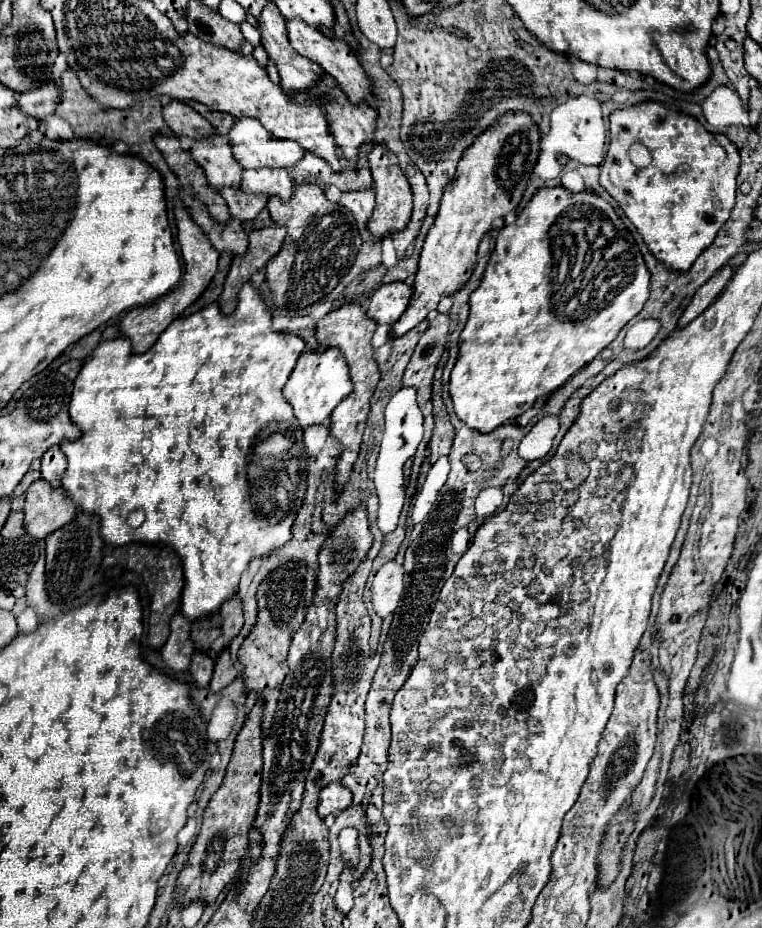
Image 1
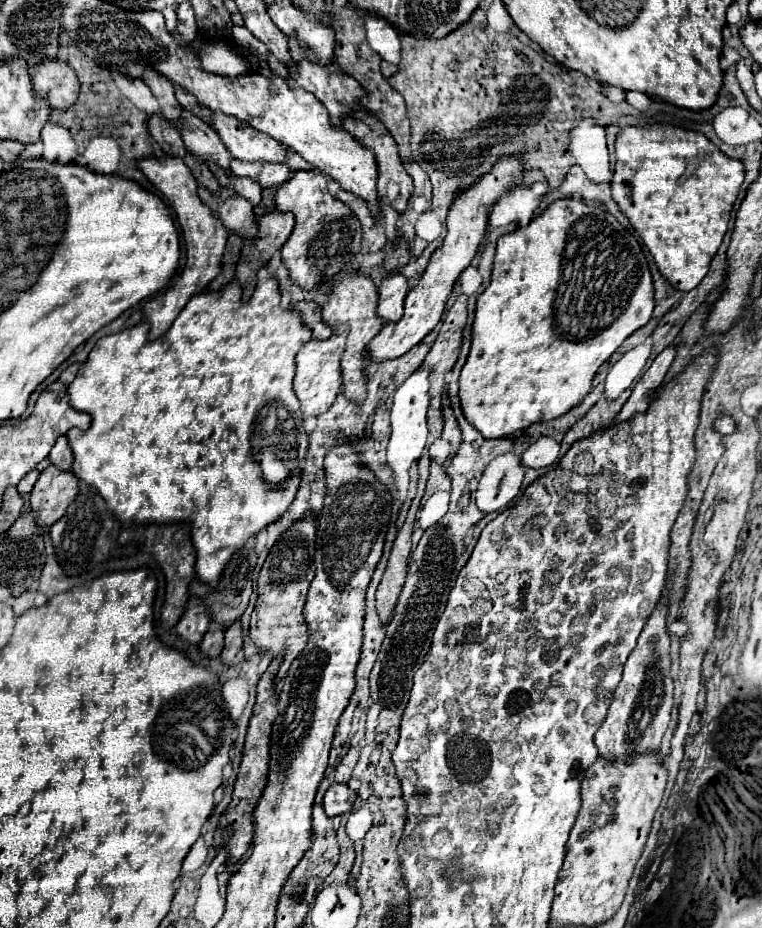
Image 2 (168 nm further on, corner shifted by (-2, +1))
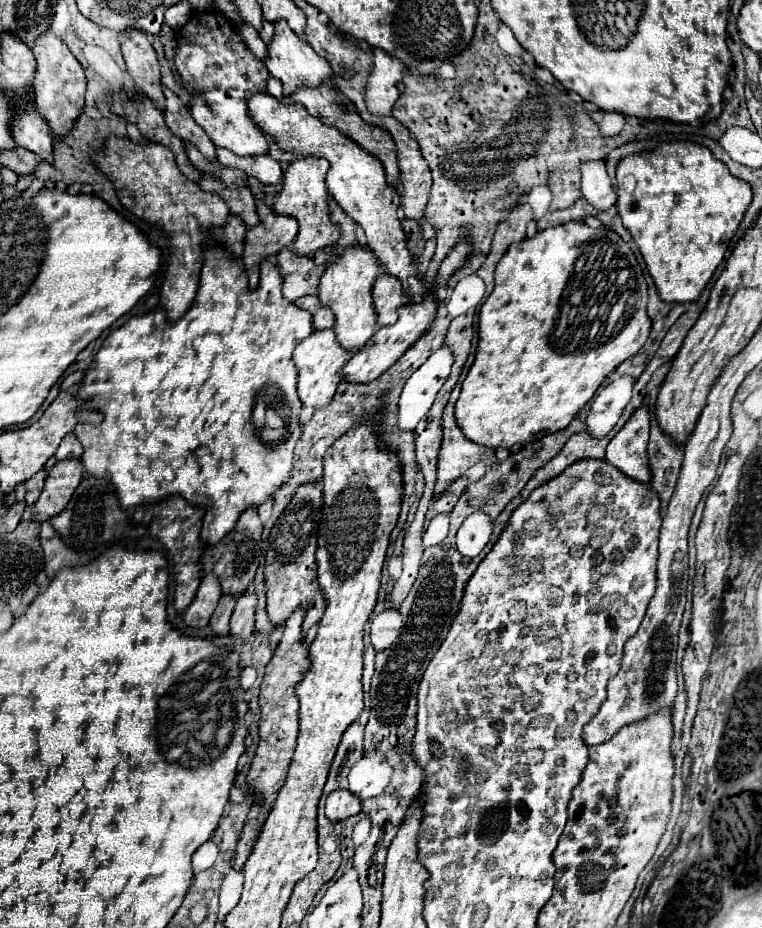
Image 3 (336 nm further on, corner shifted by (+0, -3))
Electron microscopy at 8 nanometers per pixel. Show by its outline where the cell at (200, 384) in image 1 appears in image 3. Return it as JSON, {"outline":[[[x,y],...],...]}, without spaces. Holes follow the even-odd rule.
{"outline":[[[208,241],[208,251],[204,253],[204,267],[202,267],[202,275],[200,275],[200,287],[196,293],[196,299],[192,303],[192,307],[186,311],[184,317],[180,317],[174,323],[166,323],[164,321],[164,311],[162,309],[154,309],[142,317],[134,317],[128,323],[124,323],[122,327],[118,327],[116,331],[112,331],[100,351],[96,353],[90,371],[86,373],[78,391],[78,399],[82,399],[82,407],[80,409],[94,409],[98,413],[104,415],[104,421],[100,425],[78,425],[74,429],[74,435],[78,437],[78,441],[84,447],[82,453],[82,465],[84,469],[96,477],[96,479],[108,479],[114,487],[116,487],[116,495],[118,495],[118,503],[122,509],[130,509],[130,507],[140,507],[140,505],[148,505],[148,503],[160,503],[164,499],[168,499],[170,495],[182,495],[188,503],[194,505],[206,505],[206,515],[202,519],[202,531],[200,531],[200,539],[208,545],[214,547],[218,541],[222,541],[238,523],[240,515],[250,509],[250,507],[260,507],[262,503],[266,503],[280,487],[282,483],[290,477],[292,471],[292,455],[294,455],[294,445],[300,439],[300,399],[296,395],[296,367],[292,363],[292,351],[296,347],[296,343],[300,343],[302,339],[306,339],[314,329],[312,329],[312,315],[300,307],[296,307],[294,303],[290,303],[288,299],[282,297],[282,275],[276,269],[274,263],[264,261],[260,267],[260,285],[256,291],[250,291],[246,285],[246,273],[242,267],[242,261],[236,259],[236,263],[232,263],[232,259],[228,259],[228,255],[224,255],[224,251],[216,251],[216,243]],[[260,407],[264,413],[264,423],[258,423],[258,429],[254,425],[254,409]],[[272,427],[276,431],[276,447],[268,447],[268,443],[262,441],[262,431]]]}

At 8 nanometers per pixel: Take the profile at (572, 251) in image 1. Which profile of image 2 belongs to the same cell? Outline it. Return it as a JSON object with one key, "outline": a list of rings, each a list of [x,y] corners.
{"outline":[[[572,197],[554,201],[542,215],[532,219],[528,227],[520,227],[514,233],[508,233],[508,235],[498,239],[492,281],[476,301],[476,315],[474,315],[474,325],[472,325],[472,349],[470,349],[466,365],[462,367],[462,373],[460,373],[458,397],[460,397],[464,417],[486,439],[500,439],[500,437],[506,437],[518,429],[526,429],[534,423],[562,417],[572,407],[576,407],[576,403],[582,403],[582,399],[592,389],[592,379],[594,379],[598,367],[602,363],[610,361],[614,351],[634,331],[638,331],[640,327],[644,327],[652,319],[652,309],[654,309],[652,275],[650,275],[646,257],[644,257],[638,241],[608,211],[602,211],[600,207],[590,207],[584,201],[576,201]]]}

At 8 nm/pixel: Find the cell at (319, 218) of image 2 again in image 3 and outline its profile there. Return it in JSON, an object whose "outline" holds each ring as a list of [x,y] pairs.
{"outline":[[[318,157],[308,159],[296,159],[288,165],[284,179],[282,179],[282,191],[276,195],[274,211],[280,215],[290,215],[298,221],[300,229],[294,241],[294,253],[296,255],[314,255],[320,249],[334,247],[334,243],[340,239],[340,227],[332,223],[330,207],[328,207],[328,191],[326,191],[326,173],[328,163]]]}

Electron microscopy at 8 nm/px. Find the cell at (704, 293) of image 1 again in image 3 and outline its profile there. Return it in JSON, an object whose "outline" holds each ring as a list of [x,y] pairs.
{"outline":[[[642,403],[626,421],[626,425],[610,439],[606,447],[606,459],[620,467],[628,477],[638,481],[650,481],[648,467],[648,433],[650,433],[650,407]]]}

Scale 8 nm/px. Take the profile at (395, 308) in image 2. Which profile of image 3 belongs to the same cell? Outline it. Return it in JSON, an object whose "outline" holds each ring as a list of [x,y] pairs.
{"outline":[[[380,275],[374,283],[374,307],[378,311],[380,325],[394,325],[398,321],[398,309],[404,305],[402,283],[392,275]]]}

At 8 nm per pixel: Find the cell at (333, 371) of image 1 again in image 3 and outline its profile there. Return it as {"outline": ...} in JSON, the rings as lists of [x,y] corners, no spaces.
{"outline":[[[332,329],[324,331],[314,331],[308,339],[304,339],[296,349],[294,349],[294,363],[298,369],[298,397],[302,405],[320,409],[330,405],[338,383],[342,381],[340,369],[348,361],[348,351],[338,343],[336,335]]]}

